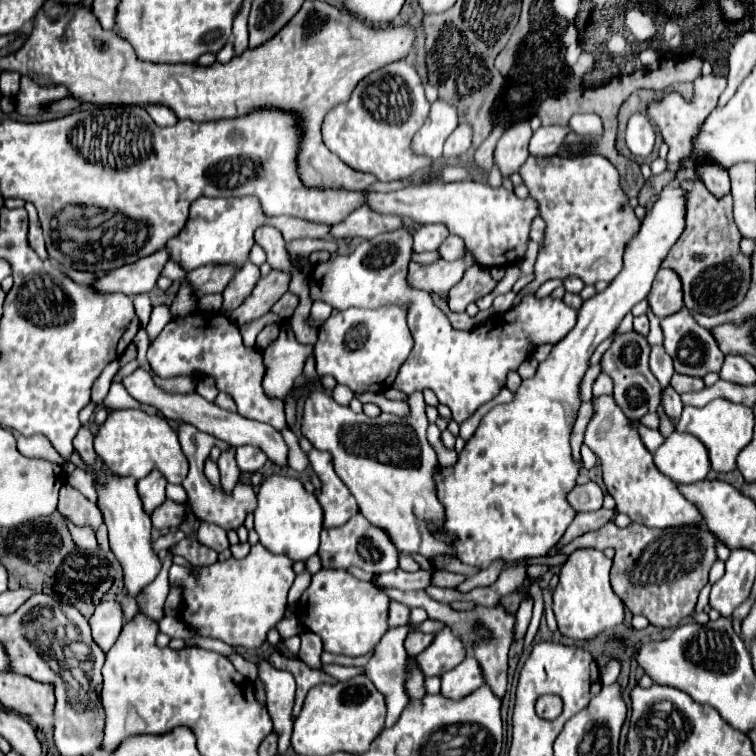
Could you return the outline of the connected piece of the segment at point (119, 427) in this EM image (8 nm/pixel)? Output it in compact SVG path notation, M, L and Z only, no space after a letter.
M110 410L106 422L94 440L96 454L108 464L108 468L120 476L134 476L136 480L148 476L158 468L170 484L180 484L188 474L188 460L180 448L178 434L170 424L158 416L144 410Z

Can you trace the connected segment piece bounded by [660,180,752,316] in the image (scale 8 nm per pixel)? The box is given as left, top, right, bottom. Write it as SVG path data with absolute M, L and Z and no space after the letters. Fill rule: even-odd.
M684 180L684 192L688 192L686 226L660 268L672 268L680 276L688 310L716 316L744 300L752 276L750 258L740 252L742 236L732 220L732 194L716 198L700 180ZM696 256L702 256L702 260Z

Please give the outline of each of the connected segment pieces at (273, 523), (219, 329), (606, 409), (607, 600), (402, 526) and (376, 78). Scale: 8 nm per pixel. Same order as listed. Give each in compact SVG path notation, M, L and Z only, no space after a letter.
M268 476L258 490L258 508L254 512L254 530L260 542L276 554L286 554L292 560L308 560L318 552L322 532L322 506L316 496L306 492L298 478Z
M202 314L176 318L168 322L158 338L150 344L148 362L160 378L212 376L216 380L216 388L234 398L240 416L248 416L252 420L270 424L276 430L282 430L286 426L284 404L280 400L270 400L262 390L262 378L266 372L262 350L246 348L240 330L234 324L230 325L228 331L226 332L226 316L204 316L204 322Z
M598 396L594 400L594 416L588 424L584 444L600 460L604 484L608 494L616 500L616 510L628 514L632 522L648 528L668 528L680 524L702 526L698 508L678 492L672 478L664 476L656 468L652 454L644 448L638 430L632 426L632 420L626 418L612 396Z
M576 550L560 570L560 582L554 588L554 616L558 630L572 640L592 640L624 620L624 604L610 586L610 560L598 550Z
M312 390L304 404L302 436L306 436L316 450L324 450L332 454L334 470L358 500L362 516L370 524L376 524L382 530L386 530L392 542L396 544L398 552L402 554L418 552L426 558L436 554L450 554L450 548L444 542L436 540L428 528L428 522L434 522L436 528L442 526L444 508L436 498L436 484L434 484L438 458L434 448L426 440L426 428L428 428L426 402L422 392L412 392L406 402L410 406L410 414L406 418L386 414L386 412L382 412L376 418L368 418L366 414L354 414L348 406L340 406L338 402L334 402L334 398L328 392Z
M408 62L388 64L366 76L352 98L338 104L322 124L322 138L344 164L358 172L374 174L376 180L392 182L406 180L422 168L432 166L426 156L416 156L410 148L412 136L420 130L430 112L430 102L424 96L424 84L414 66Z

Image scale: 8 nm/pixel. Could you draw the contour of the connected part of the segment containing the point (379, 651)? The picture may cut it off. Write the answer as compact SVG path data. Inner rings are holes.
M408 626L390 628L375 647L374 654L366 666L366 677L386 696L386 728L398 722L402 710L408 704L408 696L404 692L404 680L408 674L408 654L404 650L404 638L408 630Z

